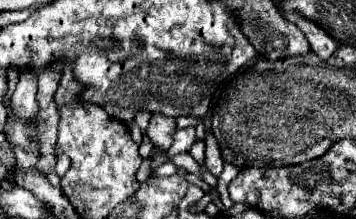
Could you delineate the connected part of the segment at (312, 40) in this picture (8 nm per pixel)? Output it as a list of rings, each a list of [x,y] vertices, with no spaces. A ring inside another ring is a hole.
[[[292,17],[292,19],[288,19],[288,21],[296,23],[296,25],[304,31],[304,35],[306,35],[306,39],[308,39],[312,51],[314,51],[320,59],[324,59],[324,61],[330,59],[330,57],[334,55],[334,51],[338,49],[338,43],[336,43],[326,31],[322,31],[320,27],[316,27],[316,23],[308,23],[308,19],[296,19],[296,17]]]

